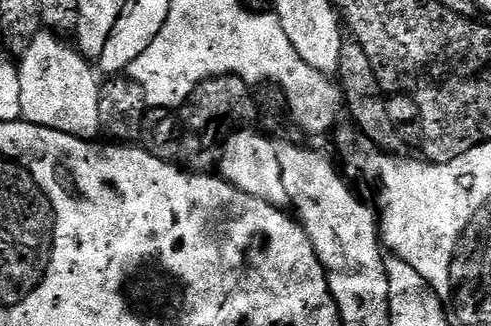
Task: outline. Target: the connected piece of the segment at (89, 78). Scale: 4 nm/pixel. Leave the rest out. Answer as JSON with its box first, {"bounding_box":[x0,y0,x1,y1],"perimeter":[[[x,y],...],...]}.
{"bounding_box":[17,29,101,140],"perimeter":[[[41,29],[31,39],[19,57],[17,70],[19,73],[18,87],[21,94],[21,117],[29,123],[40,127],[51,128],[54,131],[68,133],[78,139],[94,140],[101,131],[100,121],[100,82],[97,81],[94,66],[86,60],[74,46],[65,45],[53,31]]]}

